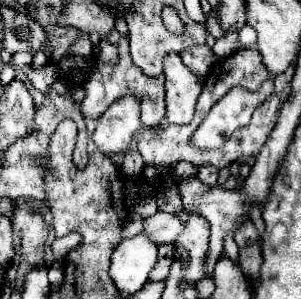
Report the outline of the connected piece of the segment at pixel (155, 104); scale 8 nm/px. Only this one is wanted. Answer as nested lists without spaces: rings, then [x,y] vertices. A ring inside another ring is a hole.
[[[127,37],[119,39],[119,63],[115,67],[111,65],[97,65],[89,79],[85,81],[85,99],[81,103],[81,113],[85,119],[99,119],[103,111],[119,97],[135,97],[141,107],[141,121],[145,127],[155,127],[165,117],[165,89],[163,89],[163,75],[159,77],[147,77],[129,57],[129,43]]]

